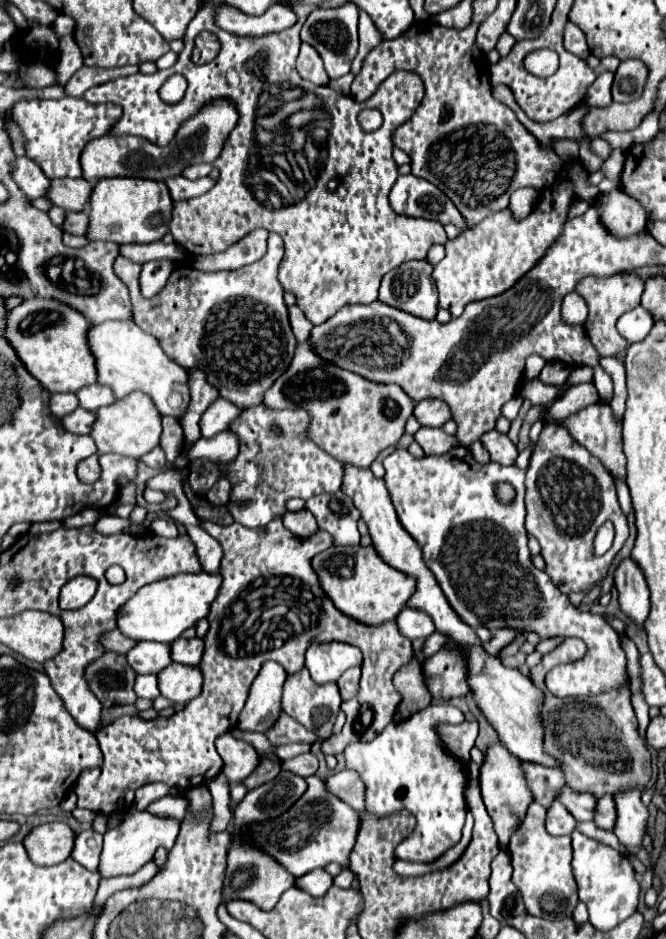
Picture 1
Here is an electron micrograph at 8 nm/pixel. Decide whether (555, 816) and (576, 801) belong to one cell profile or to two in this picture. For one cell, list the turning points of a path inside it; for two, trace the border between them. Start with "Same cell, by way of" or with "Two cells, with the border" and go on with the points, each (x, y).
Two cells, with the border (555, 801), (561, 802), (566, 807), (566, 810), (568, 810), (568, 812), (570, 812), (570, 814), (574, 816), (577, 822)

